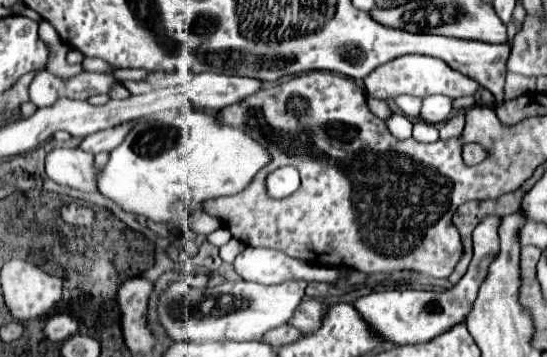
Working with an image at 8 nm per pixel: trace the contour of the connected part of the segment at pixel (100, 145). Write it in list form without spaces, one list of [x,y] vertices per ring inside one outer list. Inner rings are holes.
[[[135,122],[123,124],[123,126],[115,126],[111,130],[101,130],[95,132],[91,136],[87,136],[79,148],[89,152],[89,154],[99,154],[99,152],[111,152],[115,146],[119,146],[119,142],[123,142],[123,134],[127,134],[127,130],[133,126]]]

